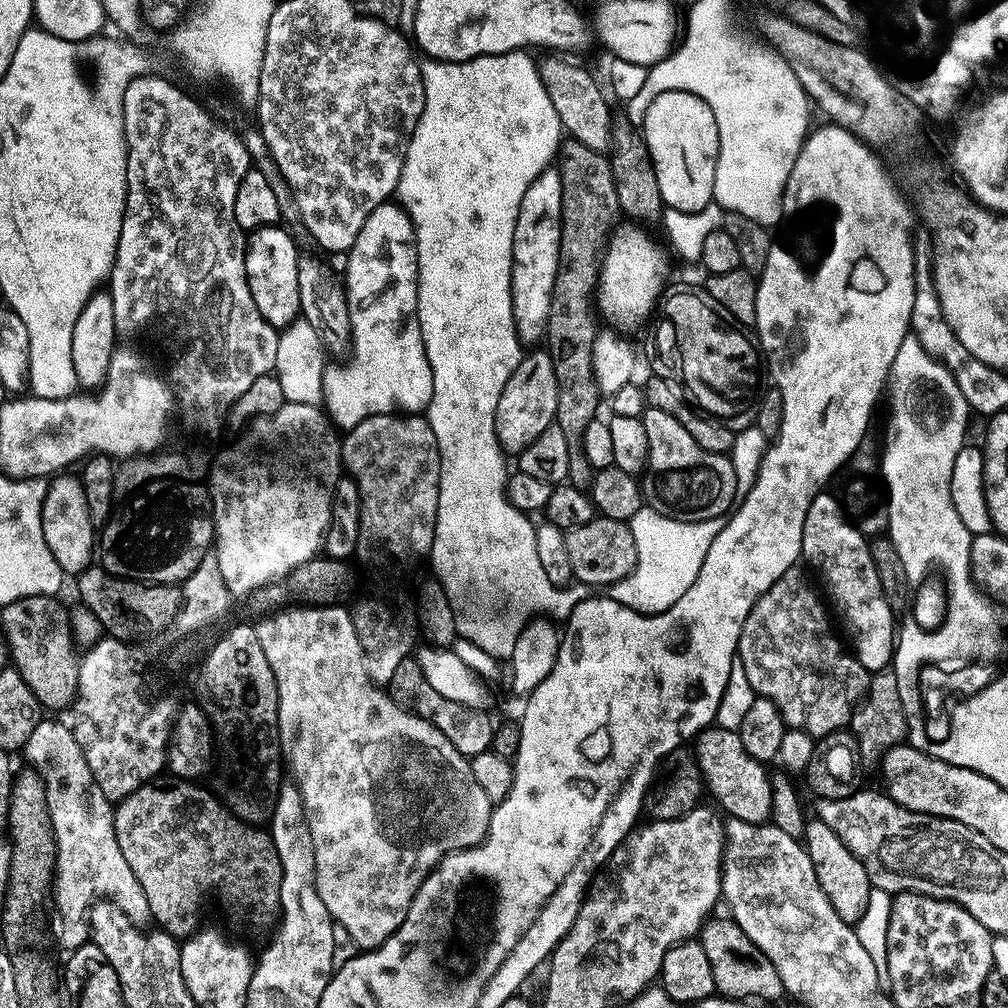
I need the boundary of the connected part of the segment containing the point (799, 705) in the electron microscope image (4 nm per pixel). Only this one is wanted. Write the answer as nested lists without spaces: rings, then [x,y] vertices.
[[[797,566],[786,570],[786,574],[782,574],[782,578],[778,578],[778,582],[774,582],[762,598],[758,598],[742,626],[738,662],[746,670],[746,678],[756,695],[765,696],[774,702],[774,706],[778,706],[789,729],[804,729],[813,738],[819,738],[851,725],[853,713],[865,699],[870,674],[846,644],[844,649],[843,642],[832,633],[832,624],[828,621],[829,609],[822,596],[820,601],[819,594],[804,577],[802,568]]]

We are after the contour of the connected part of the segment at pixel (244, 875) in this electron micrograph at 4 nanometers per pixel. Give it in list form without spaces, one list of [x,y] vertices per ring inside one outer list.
[[[149,782],[130,793],[128,797],[117,803],[114,808],[112,825],[114,834],[118,838],[118,850],[122,850],[122,858],[134,870],[134,878],[138,878],[138,886],[142,886],[142,894],[146,894],[146,906],[150,906],[150,914],[154,921],[155,927],[161,932],[168,933],[169,936],[177,938],[188,938],[197,931],[196,915],[200,912],[200,903],[203,902],[204,896],[212,892],[212,896],[228,912],[233,912],[236,916],[241,916],[246,923],[252,928],[268,928],[277,923],[280,916],[280,887],[282,886],[282,862],[278,858],[278,850],[272,841],[271,831],[255,824],[247,824],[245,820],[240,819],[235,812],[229,810],[223,803],[219,804],[210,793],[204,788],[198,788],[194,782],[172,782],[167,788],[159,782]]]

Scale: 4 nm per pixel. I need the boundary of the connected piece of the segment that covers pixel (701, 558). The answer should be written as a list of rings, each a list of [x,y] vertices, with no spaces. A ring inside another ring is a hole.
[[[643,506],[630,521],[636,542],[635,570],[610,588],[613,600],[645,614],[665,612],[678,598],[682,598],[682,594],[686,594],[686,590],[690,590],[694,578],[698,578],[698,570],[702,570],[702,562],[706,562],[710,542],[718,538],[725,525],[723,519],[678,520],[652,508]]]

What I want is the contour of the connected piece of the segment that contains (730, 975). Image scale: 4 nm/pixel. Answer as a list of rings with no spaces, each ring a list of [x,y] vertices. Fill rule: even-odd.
[[[731,918],[705,920],[698,933],[702,950],[706,950],[706,958],[710,961],[710,970],[714,970],[716,992],[734,999],[757,998],[759,1001],[772,1002],[778,996],[785,995],[782,982],[778,978],[778,970],[774,970],[774,962],[750,942],[750,938],[742,932]]]

